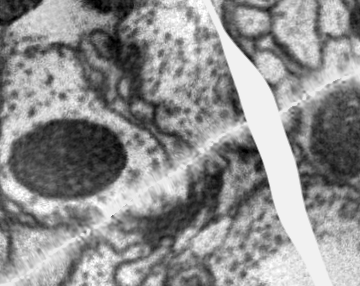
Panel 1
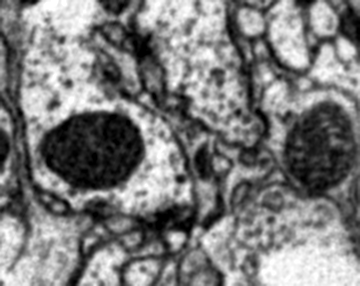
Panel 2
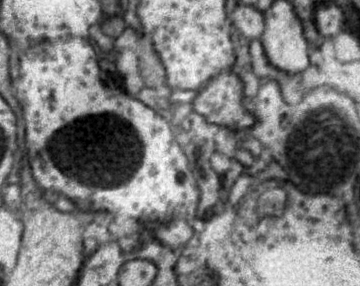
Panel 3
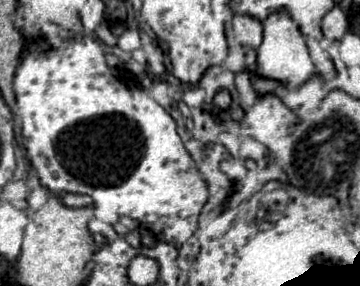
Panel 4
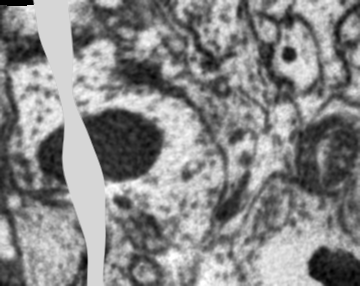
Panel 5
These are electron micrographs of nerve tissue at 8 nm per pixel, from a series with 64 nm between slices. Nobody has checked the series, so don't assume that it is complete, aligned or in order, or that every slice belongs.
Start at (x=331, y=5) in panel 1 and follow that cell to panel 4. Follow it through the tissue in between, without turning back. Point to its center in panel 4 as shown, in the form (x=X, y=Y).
(x=335, y=25)

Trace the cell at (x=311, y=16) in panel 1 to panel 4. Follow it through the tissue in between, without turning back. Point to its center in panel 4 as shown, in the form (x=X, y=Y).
(x=282, y=56)

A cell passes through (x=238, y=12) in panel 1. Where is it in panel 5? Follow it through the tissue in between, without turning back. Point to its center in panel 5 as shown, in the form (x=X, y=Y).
(x=265, y=30)

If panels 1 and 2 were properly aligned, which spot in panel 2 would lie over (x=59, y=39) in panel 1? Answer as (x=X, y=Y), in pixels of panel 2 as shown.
(x=75, y=32)

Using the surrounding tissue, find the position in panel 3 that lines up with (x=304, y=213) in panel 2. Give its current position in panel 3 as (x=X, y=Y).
(x=307, y=212)

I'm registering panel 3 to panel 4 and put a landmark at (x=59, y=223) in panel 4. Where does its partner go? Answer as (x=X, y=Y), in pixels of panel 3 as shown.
(x=56, y=227)

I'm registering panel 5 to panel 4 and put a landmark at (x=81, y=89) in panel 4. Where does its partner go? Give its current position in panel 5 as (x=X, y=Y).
(x=82, y=90)

